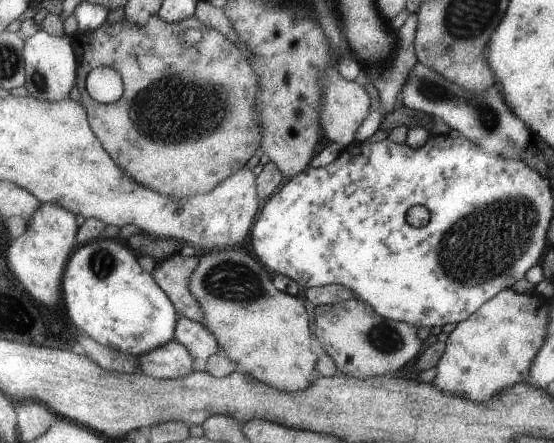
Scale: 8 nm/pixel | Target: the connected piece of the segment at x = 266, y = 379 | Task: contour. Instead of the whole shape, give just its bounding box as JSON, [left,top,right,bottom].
[189,249,316,392]

